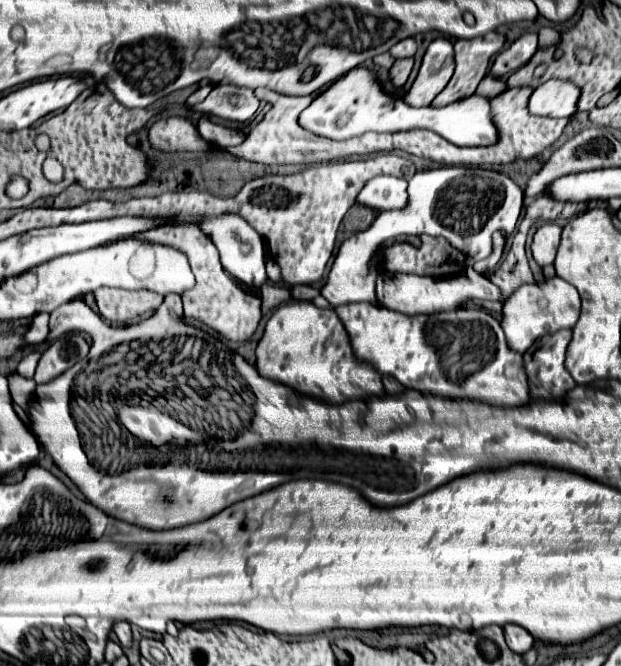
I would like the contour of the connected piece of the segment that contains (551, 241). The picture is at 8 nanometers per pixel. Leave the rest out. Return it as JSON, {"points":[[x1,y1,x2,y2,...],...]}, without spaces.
{"points":[[546,223,535,233,533,257,541,267,551,265,555,261,559,237,561,237,561,227,555,223]]}

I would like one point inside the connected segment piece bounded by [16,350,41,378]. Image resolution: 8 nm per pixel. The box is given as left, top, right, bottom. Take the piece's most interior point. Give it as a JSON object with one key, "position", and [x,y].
{"position":[26,368]}

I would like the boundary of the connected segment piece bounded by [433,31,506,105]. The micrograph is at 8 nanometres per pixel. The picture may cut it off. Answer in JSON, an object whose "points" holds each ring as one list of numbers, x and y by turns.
{"points":[[494,31,473,39,457,39,455,73,433,103,447,105,467,97,467,93,473,93,488,71,490,58,502,50,505,41,504,35]]}

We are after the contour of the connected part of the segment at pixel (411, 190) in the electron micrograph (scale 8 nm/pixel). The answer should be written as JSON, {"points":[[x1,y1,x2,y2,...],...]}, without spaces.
{"points":[[439,167,439,169,431,169,431,171,419,171,411,177,409,187,407,187,407,207,403,207,403,211,383,211,379,213,379,217,375,219,375,223,367,229,361,231,353,237,349,237,347,241,343,241,343,245,339,247,339,253,333,261,333,267,329,271,329,277,325,283,325,287,321,289,323,297,327,301,331,301,335,307,343,305,343,303,355,303,355,301,367,301,367,303,375,303,375,269,373,269,373,259,375,259,375,251,383,245,383,241,387,239,397,239,397,237,407,237,407,235,441,235,445,237,453,247,461,249,471,261,479,261,485,259,493,253,493,233,499,231,499,215,503,215,503,207,507,197,515,197,515,193,523,193,521,187,509,179,503,173,497,171,489,171,489,169,479,169,479,167]]}

